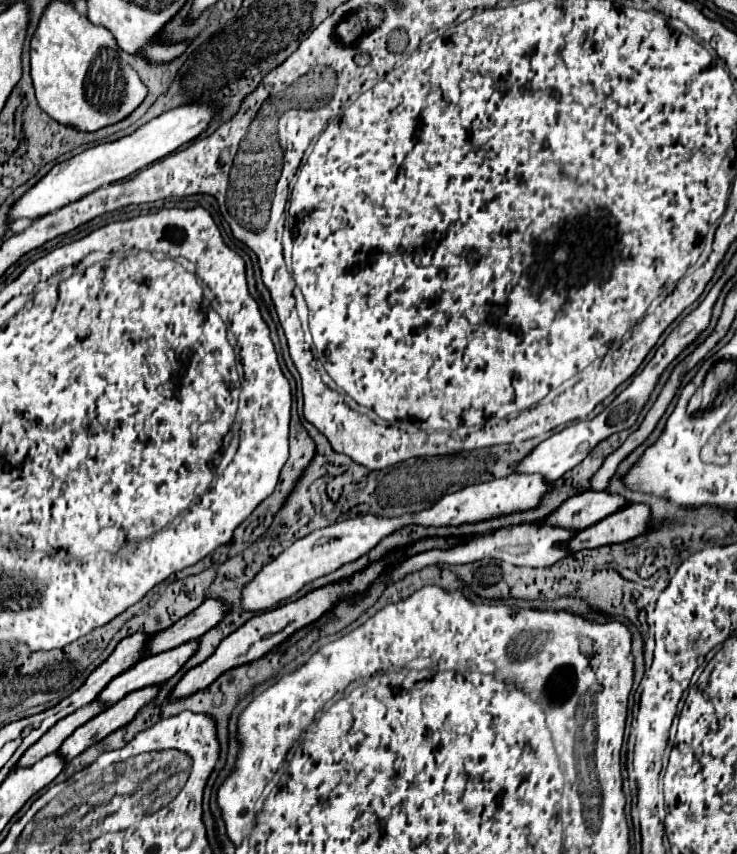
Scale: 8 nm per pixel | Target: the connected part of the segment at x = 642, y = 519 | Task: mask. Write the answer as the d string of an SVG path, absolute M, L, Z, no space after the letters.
M627 505L625 509L619 509L617 513L597 521L595 525L577 531L565 547L567 551L575 553L581 549L623 543L627 539L633 539L635 535L643 535L643 531L647 531L649 517L651 513L647 505Z

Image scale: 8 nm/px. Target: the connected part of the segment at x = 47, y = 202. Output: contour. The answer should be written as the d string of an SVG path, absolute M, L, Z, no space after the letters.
M183 105L179 109L171 109L155 119L151 119L149 123L141 125L137 131L133 131L127 137L89 147L83 153L57 163L45 177L41 177L37 181L37 185L33 185L27 193L23 193L21 199L17 199L11 205L11 209L7 213L7 223L13 223L17 219L35 221L73 201L79 201L81 197L85 197L87 193L93 193L101 185L109 185L109 183L115 183L119 179L125 179L133 173L137 173L139 169L151 165L157 159L167 157L167 153L173 153L183 143L201 135L209 127L211 117L213 117L213 107Z

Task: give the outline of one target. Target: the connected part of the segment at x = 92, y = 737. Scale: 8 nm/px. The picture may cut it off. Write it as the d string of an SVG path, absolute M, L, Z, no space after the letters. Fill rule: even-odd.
M143 687L143 689L137 689L137 691L129 693L129 695L125 695L119 703L107 707L107 711L103 711L101 715L95 715L95 719L87 721L79 729L75 729L63 741L63 745L59 747L57 753L65 761L71 761L79 753L83 753L87 747L95 745L97 741L101 741L109 733L113 733L119 727L127 725L135 717L135 713L143 705L147 705L155 695L157 695L157 687Z

